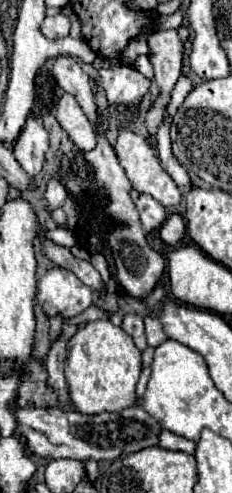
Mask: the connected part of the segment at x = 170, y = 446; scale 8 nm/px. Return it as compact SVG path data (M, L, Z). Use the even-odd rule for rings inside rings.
M163 430L159 434L159 446L165 448L165 450L181 450L181 452L187 452L187 454L195 452L195 442L183 438L183 436L171 434L169 430Z

